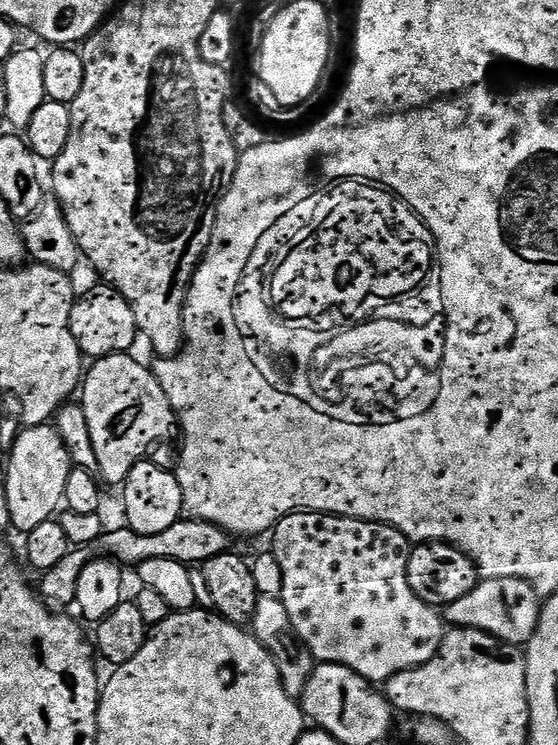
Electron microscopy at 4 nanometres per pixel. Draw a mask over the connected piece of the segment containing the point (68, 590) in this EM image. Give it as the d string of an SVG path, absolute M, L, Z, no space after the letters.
M182 518L178 522L174 522L174 526L170 526L170 530L162 530L162 534L138 534L130 527L121 526L121 528L114 529L113 532L112 529L105 531L104 535L86 546L73 547L66 554L66 558L62 558L62 562L58 562L58 566L54 566L49 572L45 572L39 577L38 592L45 601L51 602L53 605L69 604L72 606L76 603L78 578L92 560L107 558L116 561L121 566L129 566L128 564L139 566L142 562L150 562L150 558L174 558L174 562L182 562L189 566L202 566L210 558L229 551L228 540L230 541L229 533L223 532L218 526L205 520Z

